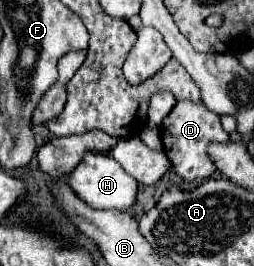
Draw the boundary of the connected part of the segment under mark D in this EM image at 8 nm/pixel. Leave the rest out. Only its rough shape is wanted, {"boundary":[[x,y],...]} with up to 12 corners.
{"boundary":[[176,102],[160,126],[164,152],[182,180],[210,178],[206,148],[226,142],[218,114]]}

